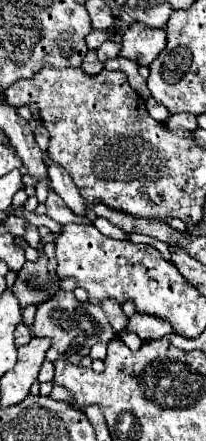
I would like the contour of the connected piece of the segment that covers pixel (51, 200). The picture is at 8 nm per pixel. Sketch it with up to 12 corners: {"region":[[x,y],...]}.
{"region":[[49,192],[45,206],[53,220],[71,220],[76,224],[92,224],[85,216],[75,216],[67,204]]}

